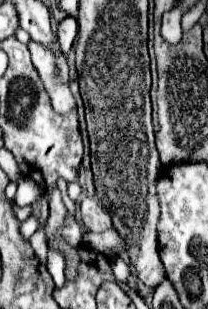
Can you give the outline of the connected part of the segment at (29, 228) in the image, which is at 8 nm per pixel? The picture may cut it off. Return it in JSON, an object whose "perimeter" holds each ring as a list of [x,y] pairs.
{"perimeter":[[[34,215],[29,216],[25,221],[21,223],[20,231],[22,236],[29,240],[30,237],[38,230],[39,221]]]}

